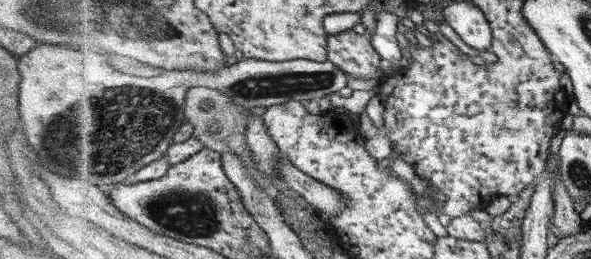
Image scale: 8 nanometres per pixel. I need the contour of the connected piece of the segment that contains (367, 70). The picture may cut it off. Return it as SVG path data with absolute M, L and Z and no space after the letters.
M353 29L328 36L328 60L343 73L358 80L381 79L381 56L370 47L366 35L356 34Z

